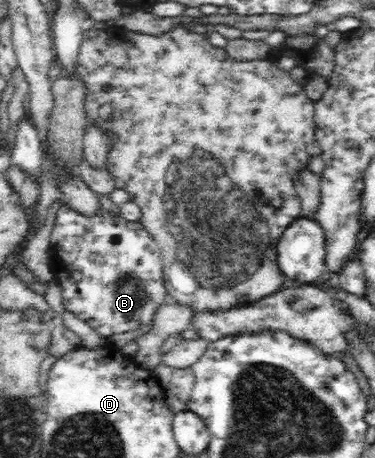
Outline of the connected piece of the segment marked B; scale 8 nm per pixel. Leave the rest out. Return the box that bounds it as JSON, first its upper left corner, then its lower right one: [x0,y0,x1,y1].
[49,205,171,338]

